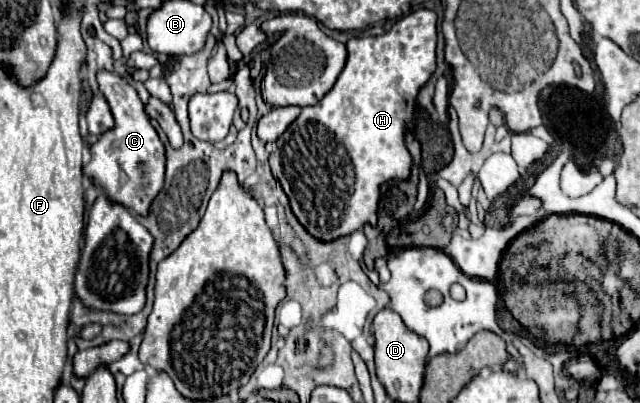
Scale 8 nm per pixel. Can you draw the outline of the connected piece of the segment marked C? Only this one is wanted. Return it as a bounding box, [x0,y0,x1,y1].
[83,71,165,217]

